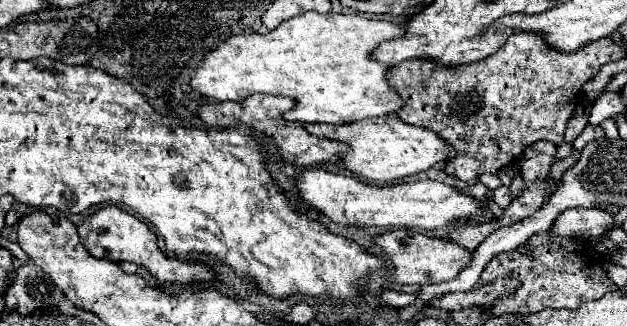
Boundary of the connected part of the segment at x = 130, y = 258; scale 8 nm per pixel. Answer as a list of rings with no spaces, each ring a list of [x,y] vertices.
[[[105,206],[99,212],[91,214],[81,226],[79,226],[79,240],[81,244],[91,252],[95,258],[111,258],[115,262],[135,262],[139,266],[145,266],[159,282],[177,282],[177,284],[189,284],[189,282],[207,282],[213,278],[209,266],[203,262],[193,260],[181,260],[181,258],[167,258],[159,246],[153,230],[139,218],[131,216],[129,212],[121,210],[119,206]]]

